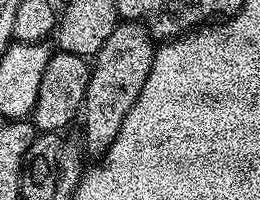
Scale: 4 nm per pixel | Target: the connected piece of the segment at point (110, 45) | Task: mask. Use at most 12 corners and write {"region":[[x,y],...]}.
{"region":[[118,22],[92,60],[86,152],[104,153],[131,113],[155,40]]}

